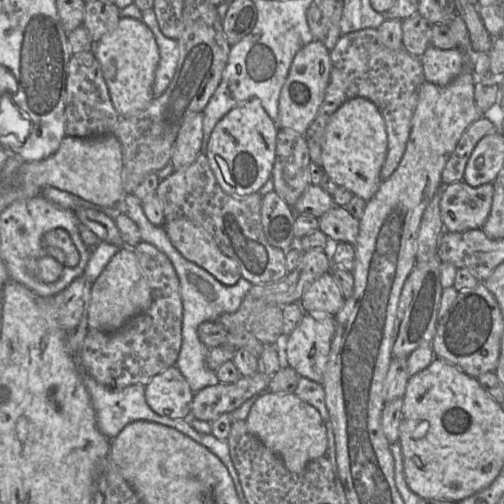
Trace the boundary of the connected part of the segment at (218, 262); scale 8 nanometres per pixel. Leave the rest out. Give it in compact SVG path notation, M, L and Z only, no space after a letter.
M179 218L165 222L163 228L184 258L205 269L220 283L233 286L242 277L238 264L219 250L202 227Z

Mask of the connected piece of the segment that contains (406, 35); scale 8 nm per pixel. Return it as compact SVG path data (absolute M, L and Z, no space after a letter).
M419 13L402 20L402 44L410 55L420 58L430 45L431 25Z

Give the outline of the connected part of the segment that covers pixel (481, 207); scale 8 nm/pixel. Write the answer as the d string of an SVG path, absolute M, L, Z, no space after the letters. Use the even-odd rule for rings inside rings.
M461 180L442 187L440 213L445 231L482 228L491 210L493 193L492 183L472 187Z

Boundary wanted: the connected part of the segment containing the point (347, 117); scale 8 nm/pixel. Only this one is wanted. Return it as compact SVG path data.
M355 97L343 103L330 117L322 144L323 171L338 187L369 201L377 192L380 171L387 155L387 133L384 119L370 100Z

